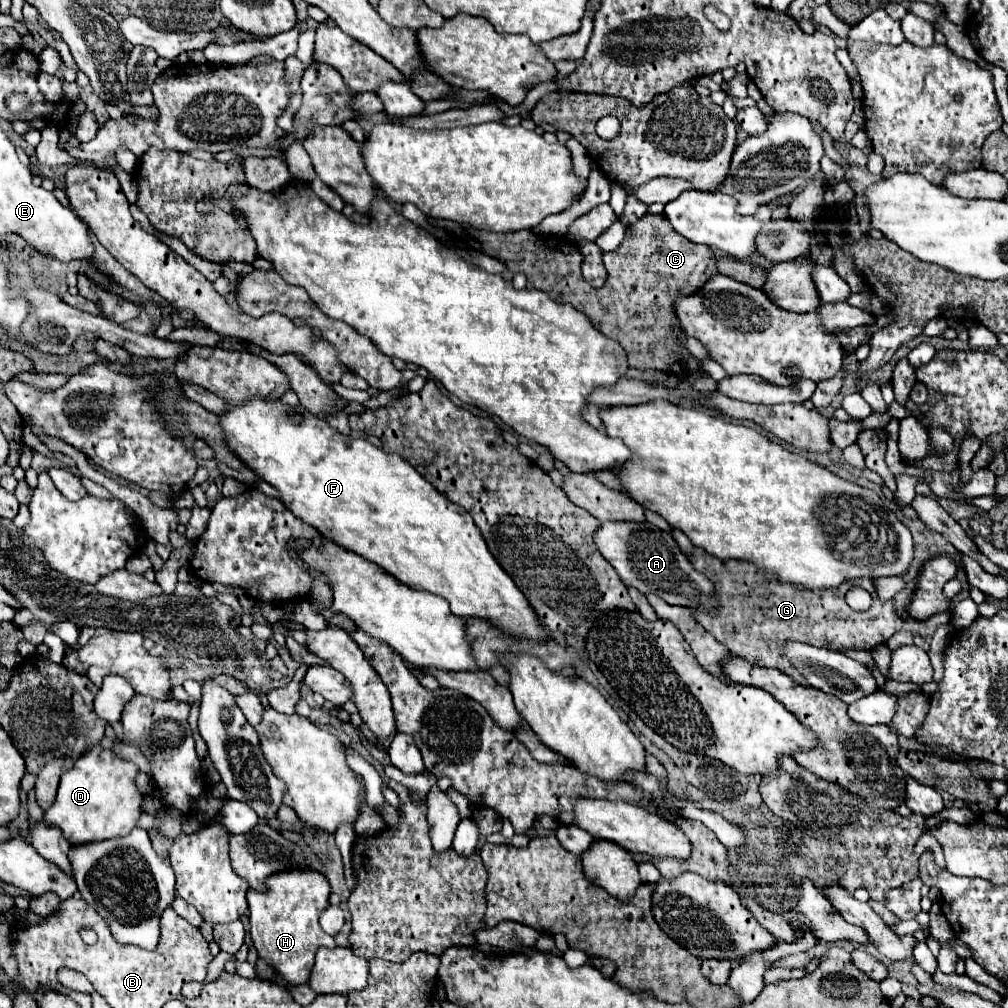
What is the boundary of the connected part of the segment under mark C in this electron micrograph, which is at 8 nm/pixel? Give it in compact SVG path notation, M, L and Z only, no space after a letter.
M645 213L637 223L627 227L625 239L617 251L603 253L603 265L609 277L601 289L589 287L583 279L583 255L569 237L547 237L533 233L531 229L491 233L439 219L429 219L429 223L451 231L451 235L461 239L467 247L503 261L511 273L523 273L527 277L527 289L545 291L553 301L569 303L585 313L595 329L621 343L629 355L631 367L641 371L667 371L677 377L689 377L693 371L699 371L699 361L691 357L685 349L685 341L679 337L681 325L675 303L679 295L697 293L713 275L717 275L715 253L707 245L695 245L675 233L665 215Z

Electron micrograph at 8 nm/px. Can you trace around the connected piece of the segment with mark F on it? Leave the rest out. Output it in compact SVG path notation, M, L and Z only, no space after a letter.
M253 399L241 407L231 407L221 415L221 427L237 457L241 457L263 481L279 489L287 509L315 527L325 539L375 561L413 589L445 597L451 605L451 613L459 617L495 621L495 625L507 629L507 633L523 633L525 637L543 637L543 633L547 633L539 617L535 617L535 609L531 609L527 597L489 553L473 517L463 507L443 497L407 461L403 461L403 457L385 453L365 439L351 441L331 429L325 419L311 415L303 407L283 405L281 401Z

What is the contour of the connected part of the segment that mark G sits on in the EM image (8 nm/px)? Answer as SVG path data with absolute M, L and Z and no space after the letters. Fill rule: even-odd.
M695 547L691 561L707 561L701 573L705 573L715 583L717 601L719 601L715 615L695 613L697 621L733 655L739 655L751 661L751 665L775 667L787 673L791 679L795 679L801 685L807 685L805 677L779 653L787 639L805 641L815 647L825 647L833 651L839 651L841 647L871 649L875 645L885 643L893 633L897 633L903 627L903 621L897 617L893 609L893 601L881 603L871 579L845 581L839 589L823 589L823 593L819 593L813 589L783 585L773 573L761 571L759 567L747 561L735 563L733 559L723 561L723 559L711 557L701 547ZM737 571L739 571L739 583L737 583ZM853 585L861 585L871 593L873 605L867 611L853 611L847 605L845 593Z

